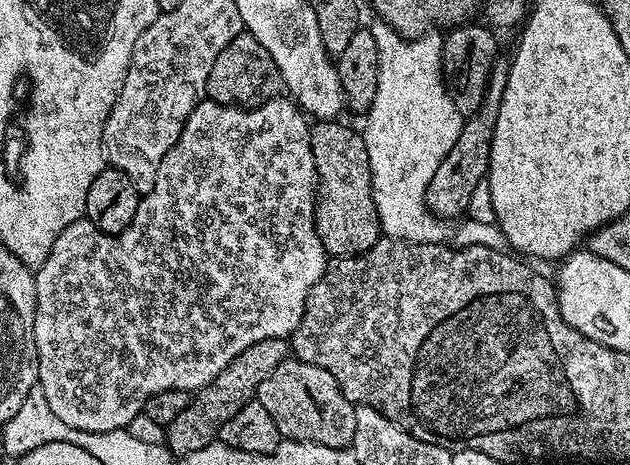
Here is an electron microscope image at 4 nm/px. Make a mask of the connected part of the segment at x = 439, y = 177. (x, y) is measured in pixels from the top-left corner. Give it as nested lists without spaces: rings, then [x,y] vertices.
[[[509,57],[495,58],[494,67],[488,80],[486,98],[482,101],[481,108],[463,121],[460,136],[456,140],[456,144],[452,144],[452,152],[448,152],[448,156],[444,156],[444,160],[440,160],[440,168],[436,168],[436,176],[432,176],[432,180],[428,184],[426,208],[437,218],[461,219],[467,213],[476,184],[479,184],[490,173],[490,141],[496,132],[496,116],[500,116],[500,100],[504,100],[504,88],[508,84],[510,64]]]

